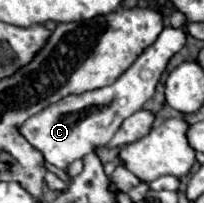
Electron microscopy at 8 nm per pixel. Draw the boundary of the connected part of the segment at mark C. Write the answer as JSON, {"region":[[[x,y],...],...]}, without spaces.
{"region":[[[165,26],[157,40],[143,50],[143,54],[109,86],[91,90],[77,96],[67,96],[51,106],[47,106],[43,112],[31,116],[19,130],[29,140],[31,146],[43,152],[45,162],[53,164],[57,168],[67,168],[73,160],[83,158],[87,152],[107,144],[121,122],[143,108],[143,104],[155,94],[155,86],[171,60],[173,54],[177,54],[185,46],[187,34],[183,28],[171,28]]]}

